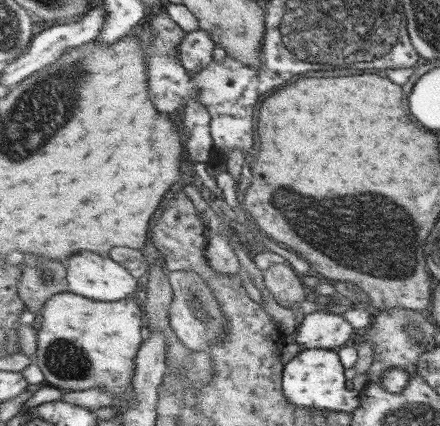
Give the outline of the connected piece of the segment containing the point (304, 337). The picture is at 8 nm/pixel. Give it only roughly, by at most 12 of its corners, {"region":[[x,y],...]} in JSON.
{"region":[[328,310],[306,315],[297,344],[339,350],[360,333]]}

